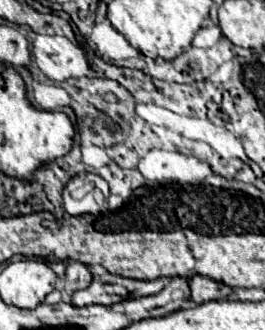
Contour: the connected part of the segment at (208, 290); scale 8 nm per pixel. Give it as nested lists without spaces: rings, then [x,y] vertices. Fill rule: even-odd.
[[[194,275],[192,279],[188,279],[188,285],[190,285],[190,299],[194,303],[206,303],[206,301],[216,301],[216,299],[226,299],[232,289],[224,283],[218,283],[210,277],[204,277],[204,275]]]

